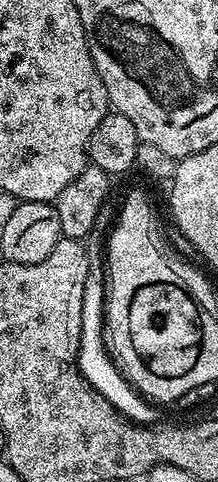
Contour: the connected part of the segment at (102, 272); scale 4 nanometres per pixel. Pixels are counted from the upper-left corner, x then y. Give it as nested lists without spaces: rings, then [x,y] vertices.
[[[90,240],[87,245],[88,271],[86,286],[83,291],[82,322],[80,324],[80,345],[77,365],[80,373],[93,389],[101,395],[112,406],[115,406],[124,417],[132,419],[137,424],[156,424],[159,420],[158,406],[149,402],[129,384],[128,378],[117,365],[111,354],[107,335],[105,332],[105,290],[107,288],[107,271],[103,258],[103,251],[99,249],[97,242]]]

